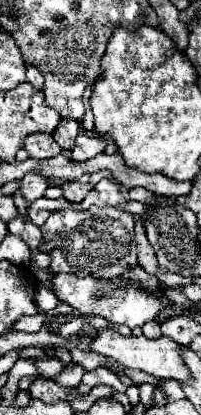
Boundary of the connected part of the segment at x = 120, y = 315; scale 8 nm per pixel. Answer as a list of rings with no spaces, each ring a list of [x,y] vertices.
[[[141,266],[129,268],[129,278],[123,282],[121,282],[121,276],[111,280],[97,280],[91,276],[79,278],[75,274],[55,274],[53,278],[53,292],[61,302],[73,306],[85,316],[89,314],[103,316],[113,324],[125,324],[129,328],[143,326],[145,322],[155,320],[161,310],[173,306],[173,302],[161,292],[161,288],[163,284],[155,276],[147,274]]]

